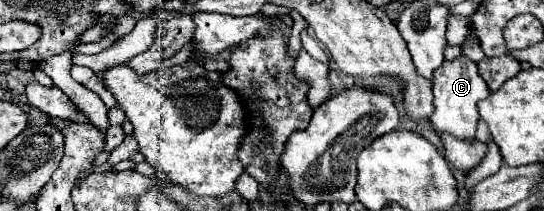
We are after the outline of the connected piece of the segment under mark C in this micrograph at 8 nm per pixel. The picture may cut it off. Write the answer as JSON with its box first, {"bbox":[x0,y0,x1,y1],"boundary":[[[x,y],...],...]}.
{"bbox":[431,55,491,139],"boundary":[[[465,55],[453,61],[443,61],[443,65],[433,75],[433,95],[435,95],[435,101],[433,101],[435,113],[431,115],[431,129],[437,135],[451,133],[459,139],[473,139],[477,119],[479,119],[477,103],[491,95],[487,89],[487,83],[483,83],[483,77],[479,75],[477,65]]]}

